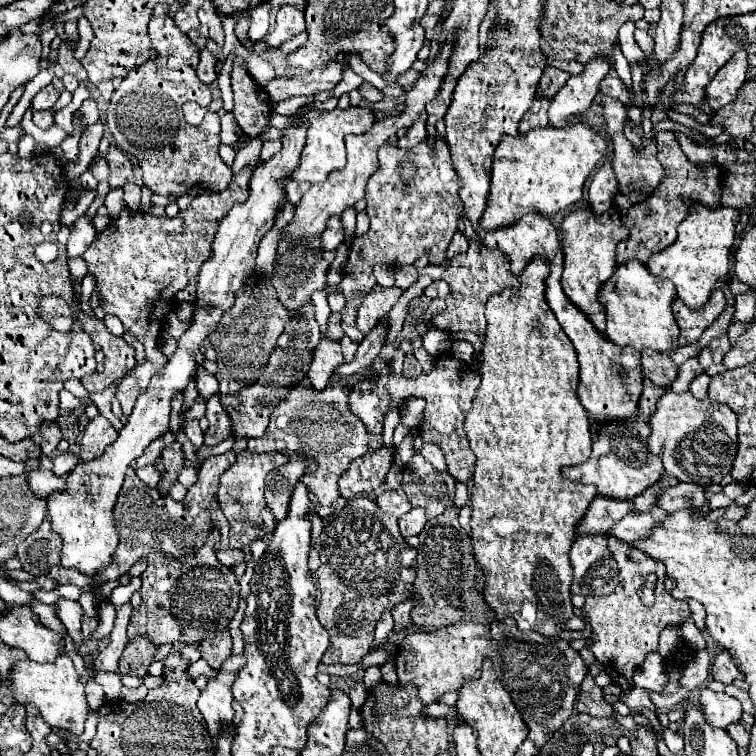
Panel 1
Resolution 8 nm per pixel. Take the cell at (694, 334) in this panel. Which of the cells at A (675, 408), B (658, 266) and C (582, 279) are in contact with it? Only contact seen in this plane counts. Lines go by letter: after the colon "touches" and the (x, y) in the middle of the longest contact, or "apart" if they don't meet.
A: apart
B: touches (695, 308)
C: apart

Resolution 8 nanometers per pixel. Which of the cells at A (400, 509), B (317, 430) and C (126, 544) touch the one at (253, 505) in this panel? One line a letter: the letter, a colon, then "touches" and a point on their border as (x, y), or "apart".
A: apart
B: touches (269, 452)
C: touches (218, 488)

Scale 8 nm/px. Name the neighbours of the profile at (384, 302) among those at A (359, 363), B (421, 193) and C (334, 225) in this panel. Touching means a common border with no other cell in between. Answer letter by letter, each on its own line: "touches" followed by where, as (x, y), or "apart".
A: touches (372, 328)
B: touches (357, 307)
C: apart

